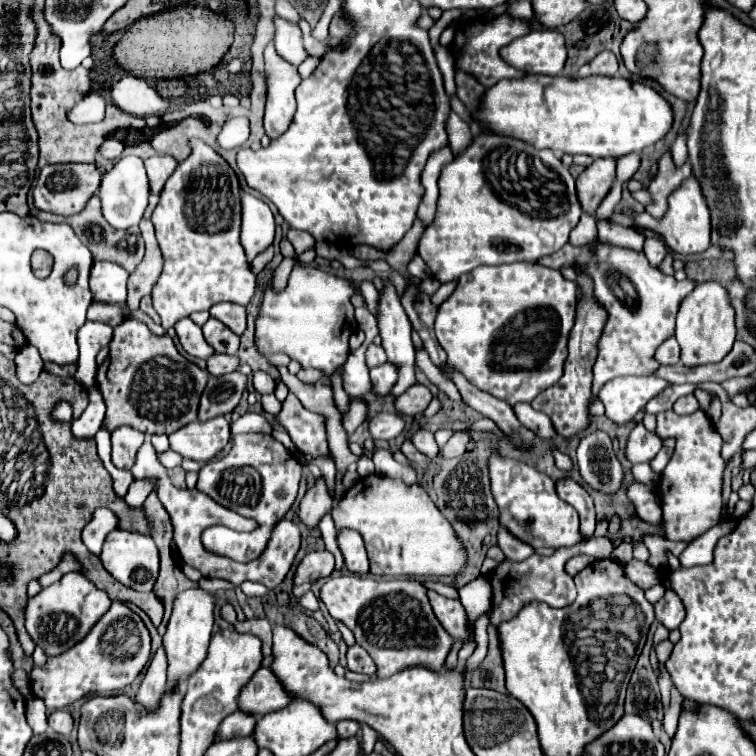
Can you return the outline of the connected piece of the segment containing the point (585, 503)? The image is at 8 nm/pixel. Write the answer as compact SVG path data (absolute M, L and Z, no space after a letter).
M560 478L556 480L556 494L568 502L570 506L574 506L574 510L580 516L580 532L584 536L592 536L594 534L594 526L596 526L596 510L594 510L594 502L590 498L590 494L572 478Z

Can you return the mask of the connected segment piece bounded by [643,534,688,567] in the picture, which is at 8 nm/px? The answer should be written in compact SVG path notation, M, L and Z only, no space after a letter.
M645 534L643 542L650 552L648 563L656 567L667 565L666 550L678 557L688 545L686 542L673 542L651 534Z

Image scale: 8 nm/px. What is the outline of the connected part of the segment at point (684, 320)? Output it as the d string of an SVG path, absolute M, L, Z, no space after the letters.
M716 282L698 284L680 304L676 316L676 340L680 344L680 362L684 366L700 366L720 362L734 344L736 338L736 314L730 302L730 294Z

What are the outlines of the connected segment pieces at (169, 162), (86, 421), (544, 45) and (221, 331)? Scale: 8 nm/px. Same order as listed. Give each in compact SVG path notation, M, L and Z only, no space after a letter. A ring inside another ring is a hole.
M160 154L160 156L154 156L154 158L146 160L144 164L146 164L146 170L148 170L150 192L152 192L152 194L160 194L164 182L168 180L168 176L172 174L172 170L174 170L174 166L176 166L176 160L170 158L170 156L162 156L162 154ZM152 188L158 188L158 192L152 190Z
M96 385L92 386L88 391L89 404L87 409L83 412L80 418L72 420L72 434L80 440L84 438L94 438L96 432L100 430L102 426L102 420L104 420L104 412L106 412L106 406L104 406L104 400Z
M534 30L504 46L500 58L528 74L556 76L566 62L564 36L558 30Z
M210 318L204 326L204 338L206 342L216 350L216 352L224 352L224 354L236 354L239 349L240 337L236 336L230 328L226 328L220 320Z

